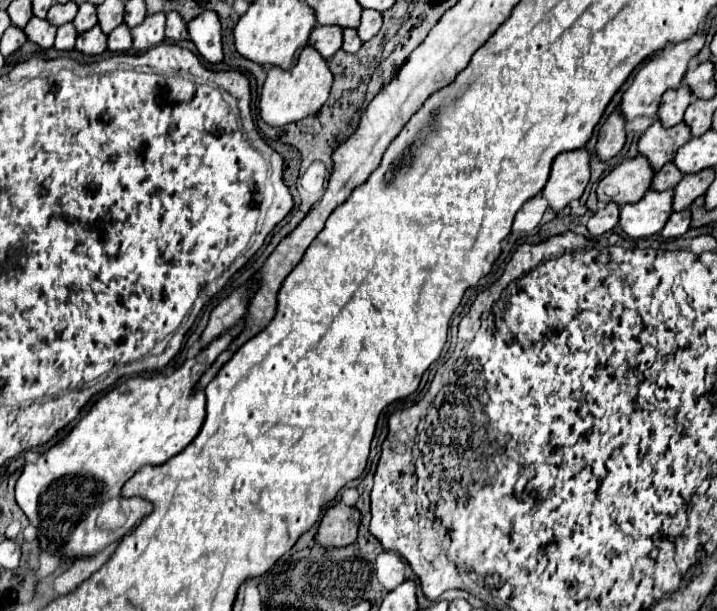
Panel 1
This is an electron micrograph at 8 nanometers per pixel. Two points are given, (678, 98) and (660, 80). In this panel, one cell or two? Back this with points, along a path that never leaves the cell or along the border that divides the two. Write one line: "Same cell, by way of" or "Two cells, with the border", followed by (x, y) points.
Two cells, with the border (657, 115), (664, 93), (668, 89), (678, 88), (681, 85), (681, 82), (684, 81)

